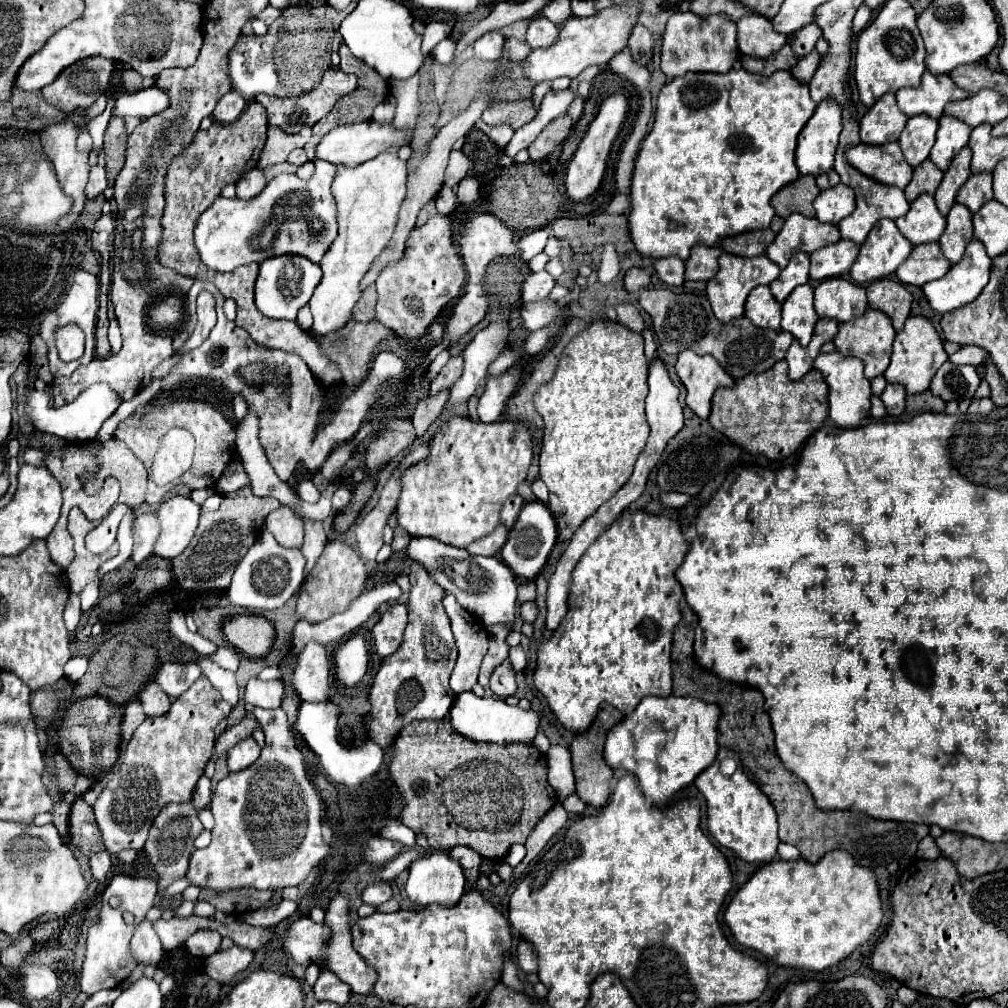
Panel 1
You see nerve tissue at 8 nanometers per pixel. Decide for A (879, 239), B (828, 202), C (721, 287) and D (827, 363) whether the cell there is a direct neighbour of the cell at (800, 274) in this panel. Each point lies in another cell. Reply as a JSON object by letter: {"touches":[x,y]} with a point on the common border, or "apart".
{"A":"apart","B":"apart","C":{"touches":[775,278]},"D":"apart"}

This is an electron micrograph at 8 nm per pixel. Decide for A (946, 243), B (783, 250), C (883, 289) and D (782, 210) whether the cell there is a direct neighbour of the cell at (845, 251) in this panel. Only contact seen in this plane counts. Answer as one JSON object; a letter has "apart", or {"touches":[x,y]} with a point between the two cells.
{"A":"apart","B":{"touches":[825,246]},"C":"apart","D":"apart"}

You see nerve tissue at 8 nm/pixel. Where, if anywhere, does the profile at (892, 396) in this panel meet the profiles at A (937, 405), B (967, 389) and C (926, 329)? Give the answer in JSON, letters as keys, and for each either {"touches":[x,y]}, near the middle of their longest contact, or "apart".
{"A":{"touches":[905,404]},"B":"apart","C":{"touches":[899,384]}}

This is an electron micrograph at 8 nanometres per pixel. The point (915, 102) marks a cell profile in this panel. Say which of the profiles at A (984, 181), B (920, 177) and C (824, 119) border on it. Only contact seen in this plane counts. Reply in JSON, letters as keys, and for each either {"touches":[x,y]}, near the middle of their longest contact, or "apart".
{"A":"apart","B":"apart","C":"apart"}

